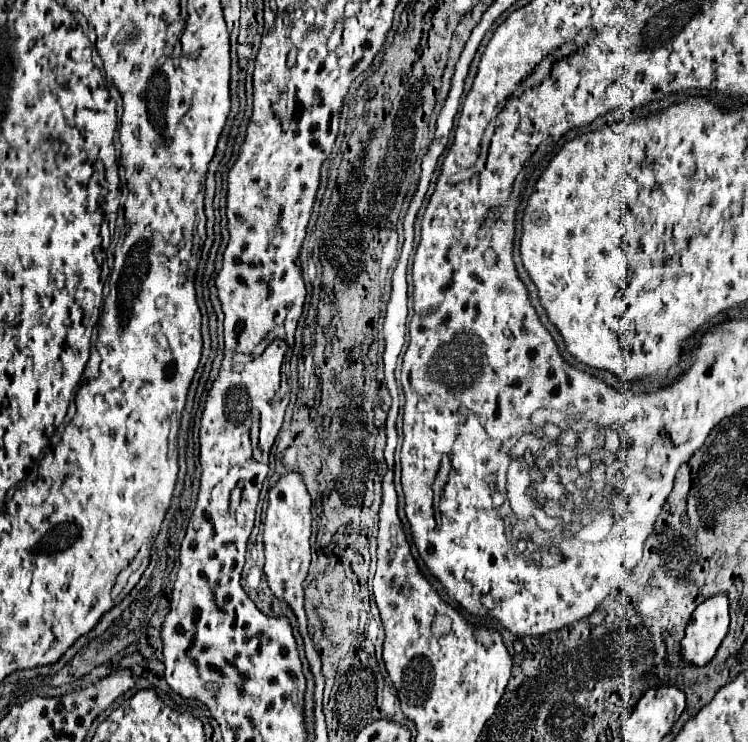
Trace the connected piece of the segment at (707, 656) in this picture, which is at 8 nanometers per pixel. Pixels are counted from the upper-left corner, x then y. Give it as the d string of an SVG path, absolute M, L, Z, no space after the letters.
M714 595L702 601L684 631L680 641L680 657L684 663L694 667L704 667L718 651L730 625L728 597Z

